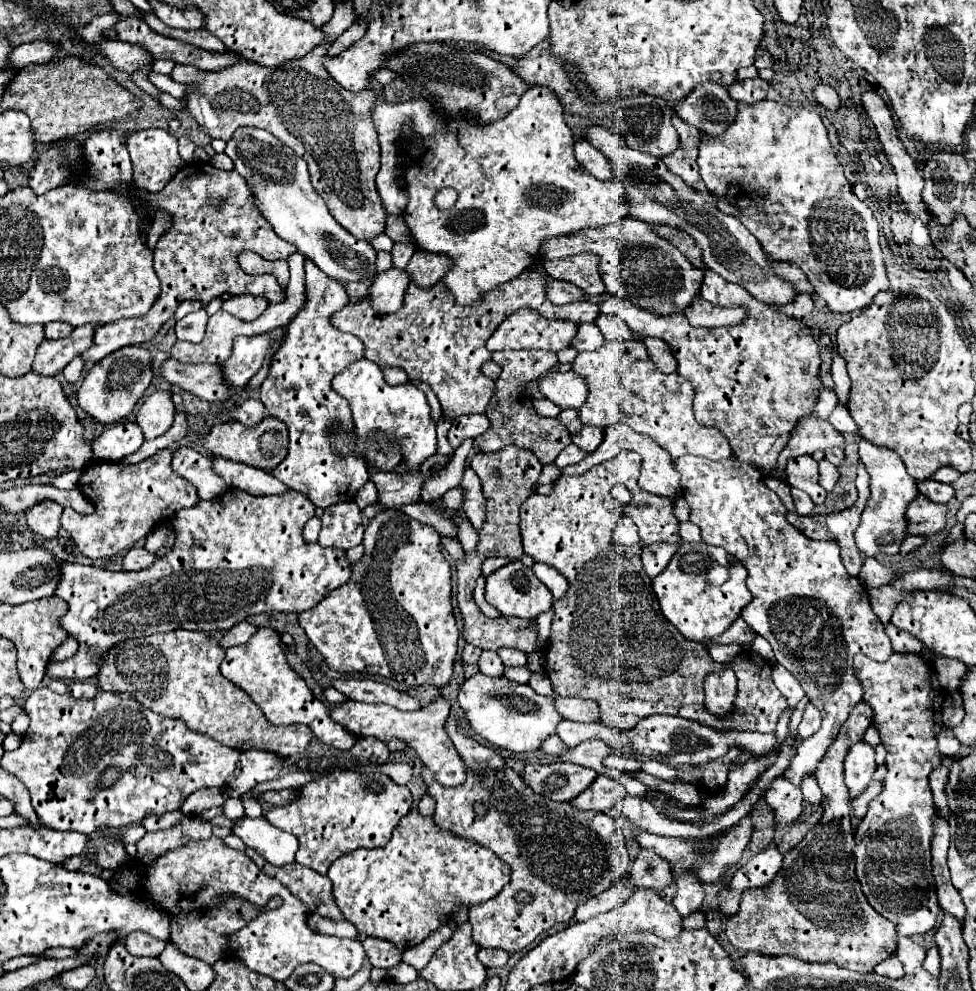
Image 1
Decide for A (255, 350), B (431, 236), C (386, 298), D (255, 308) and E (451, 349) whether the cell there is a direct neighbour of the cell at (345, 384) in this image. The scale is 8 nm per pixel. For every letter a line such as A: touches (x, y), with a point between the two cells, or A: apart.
A: apart
B: apart
C: apart
D: apart
E: touches (373, 362)

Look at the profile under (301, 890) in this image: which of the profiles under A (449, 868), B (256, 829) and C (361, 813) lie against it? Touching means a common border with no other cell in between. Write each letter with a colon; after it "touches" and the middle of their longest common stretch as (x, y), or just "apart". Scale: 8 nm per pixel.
A: touches (334, 898)
B: touches (268, 861)
C: touches (310, 868)

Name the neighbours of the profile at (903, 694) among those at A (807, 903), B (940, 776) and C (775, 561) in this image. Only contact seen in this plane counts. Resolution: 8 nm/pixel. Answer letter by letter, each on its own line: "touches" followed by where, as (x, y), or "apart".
A: touches (880, 913)
B: touches (930, 786)
C: touches (855, 671)

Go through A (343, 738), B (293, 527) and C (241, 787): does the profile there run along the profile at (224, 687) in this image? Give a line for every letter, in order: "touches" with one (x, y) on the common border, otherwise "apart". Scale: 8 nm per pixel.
A: touches (256, 704)
B: touches (149, 635)
C: touches (261, 750)

